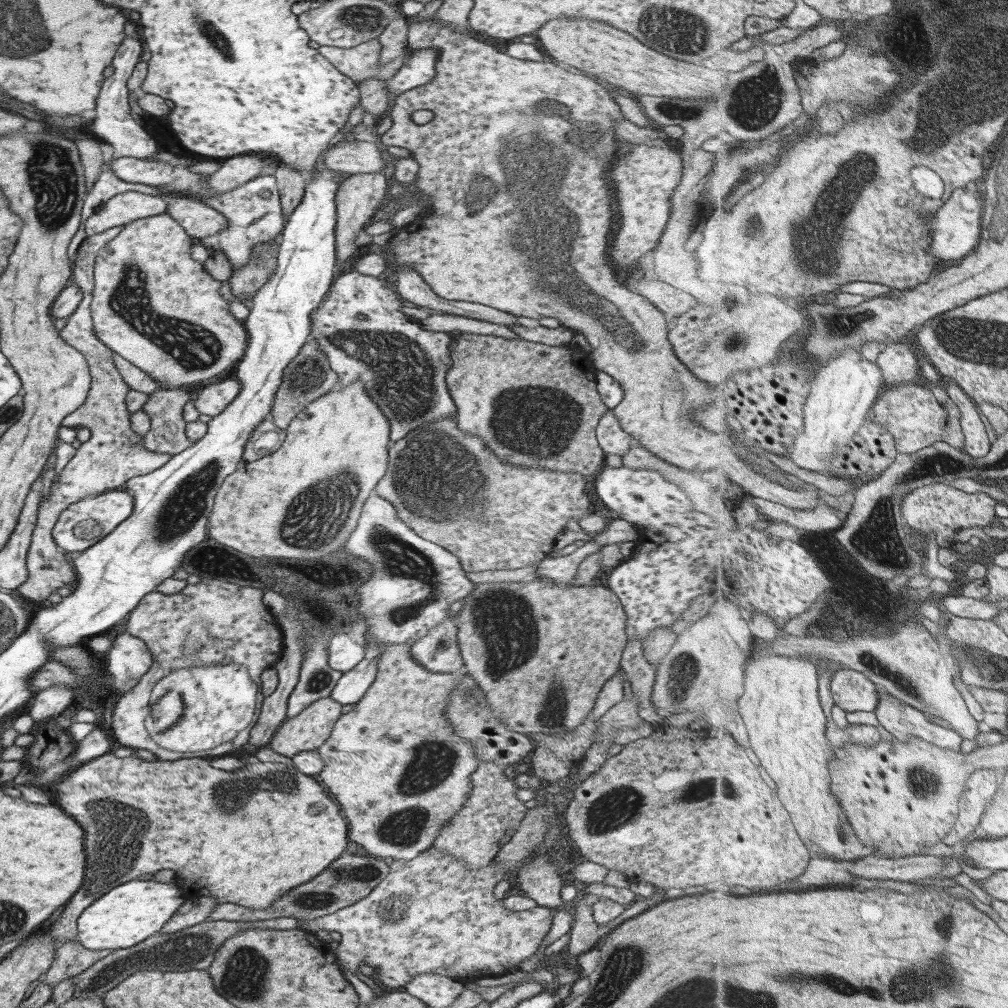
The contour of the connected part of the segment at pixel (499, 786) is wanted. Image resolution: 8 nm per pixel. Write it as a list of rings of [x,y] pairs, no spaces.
[[[484,761],[471,777],[472,792],[468,800],[460,812],[456,812],[453,819],[448,820],[448,824],[438,832],[433,847],[438,852],[446,852],[456,860],[462,860],[468,870],[480,870],[488,866],[498,851],[514,836],[528,808],[516,797],[519,787],[514,779],[508,779],[498,764]]]

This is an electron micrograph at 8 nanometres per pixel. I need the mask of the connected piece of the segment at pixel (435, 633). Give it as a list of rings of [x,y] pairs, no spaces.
[[[453,615],[446,617],[443,622],[432,628],[425,638],[412,644],[410,655],[428,671],[457,672],[464,664]]]

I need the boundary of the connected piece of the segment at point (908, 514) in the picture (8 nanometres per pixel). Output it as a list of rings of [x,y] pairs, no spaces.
[[[936,482],[912,492],[903,502],[903,514],[915,533],[925,538],[929,533],[936,533],[937,542],[942,547],[951,548],[956,541],[958,531],[963,528],[992,526],[998,513],[998,502],[990,494],[974,494],[955,488],[948,482]]]

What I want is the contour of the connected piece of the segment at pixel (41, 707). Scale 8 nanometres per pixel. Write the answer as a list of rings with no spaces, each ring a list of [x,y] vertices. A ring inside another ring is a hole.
[[[54,684],[50,688],[39,690],[30,700],[28,714],[34,721],[57,717],[72,704],[74,690],[66,684]]]

